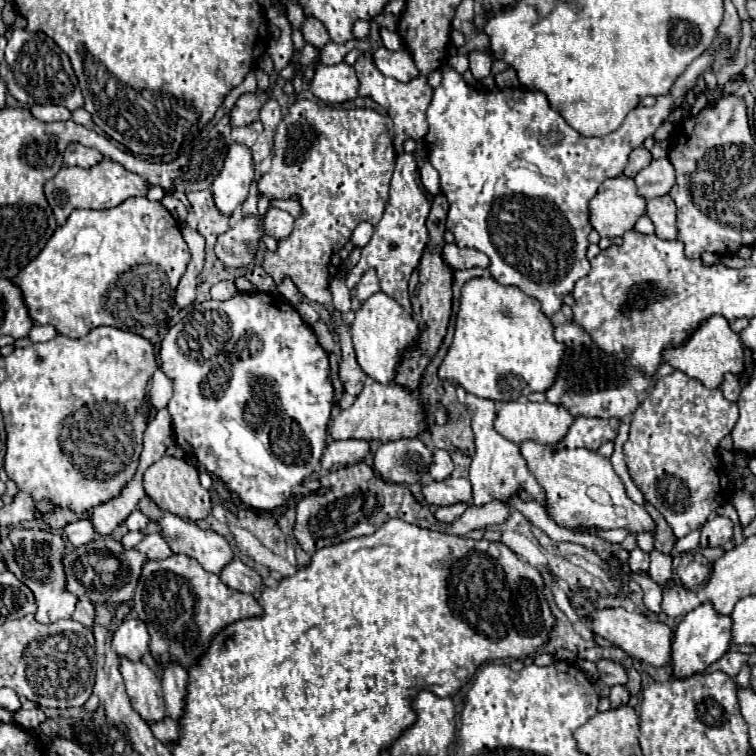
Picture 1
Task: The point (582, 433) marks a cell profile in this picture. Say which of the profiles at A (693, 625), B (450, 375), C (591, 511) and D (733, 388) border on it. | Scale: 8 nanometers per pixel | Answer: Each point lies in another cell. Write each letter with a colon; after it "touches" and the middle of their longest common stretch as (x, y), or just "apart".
A: apart
B: apart
C: touches (576, 447)
D: apart

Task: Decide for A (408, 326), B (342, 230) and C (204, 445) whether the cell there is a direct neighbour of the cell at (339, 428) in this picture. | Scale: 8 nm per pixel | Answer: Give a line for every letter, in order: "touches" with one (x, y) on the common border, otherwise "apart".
A: touches (380, 382)
B: touches (362, 388)
C: touches (327, 427)

